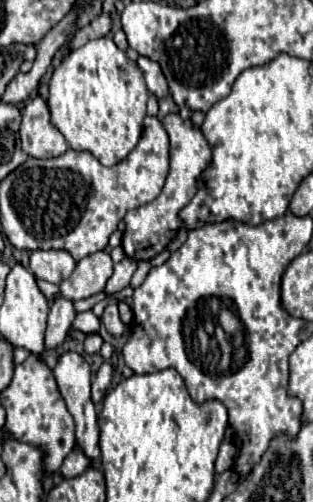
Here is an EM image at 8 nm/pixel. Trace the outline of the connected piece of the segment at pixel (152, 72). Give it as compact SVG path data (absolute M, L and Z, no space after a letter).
M138 57L138 67L144 71L148 91L158 95L160 99L166 97L168 95L168 83L162 75L162 67L156 61L150 61L148 57Z

